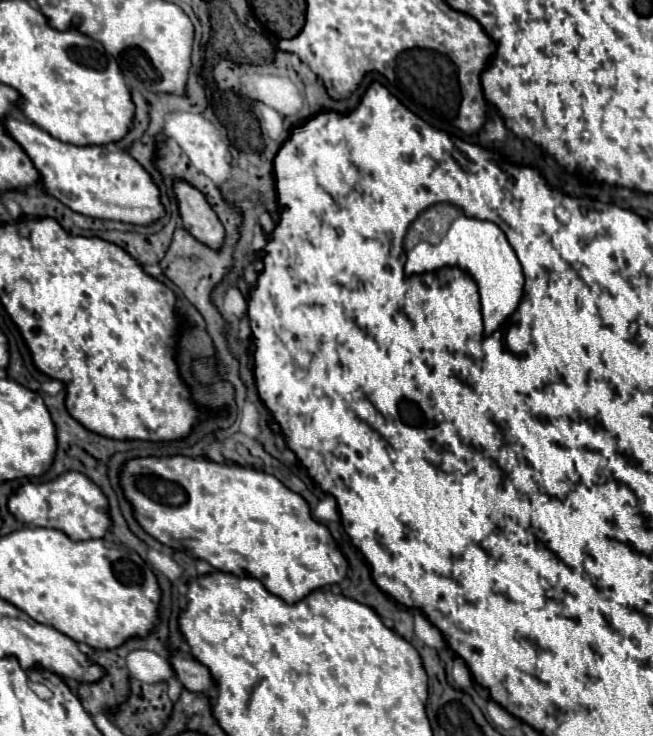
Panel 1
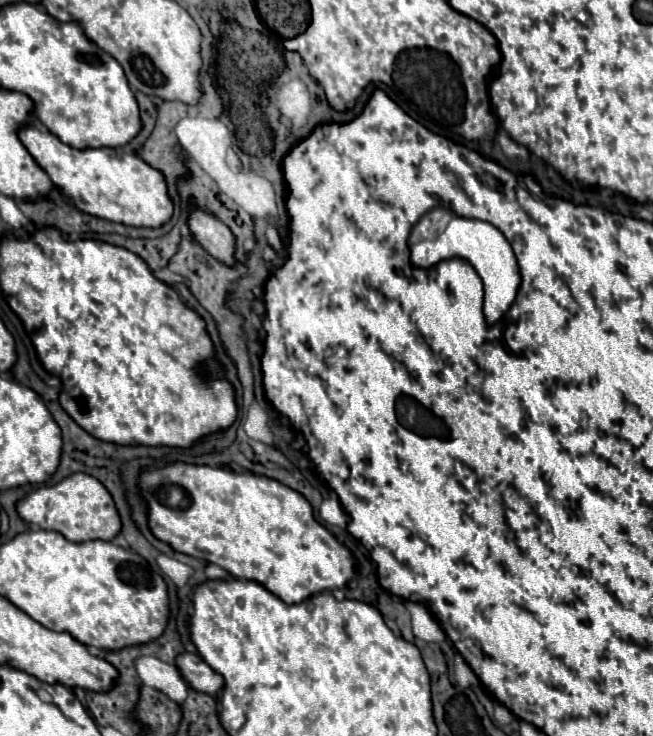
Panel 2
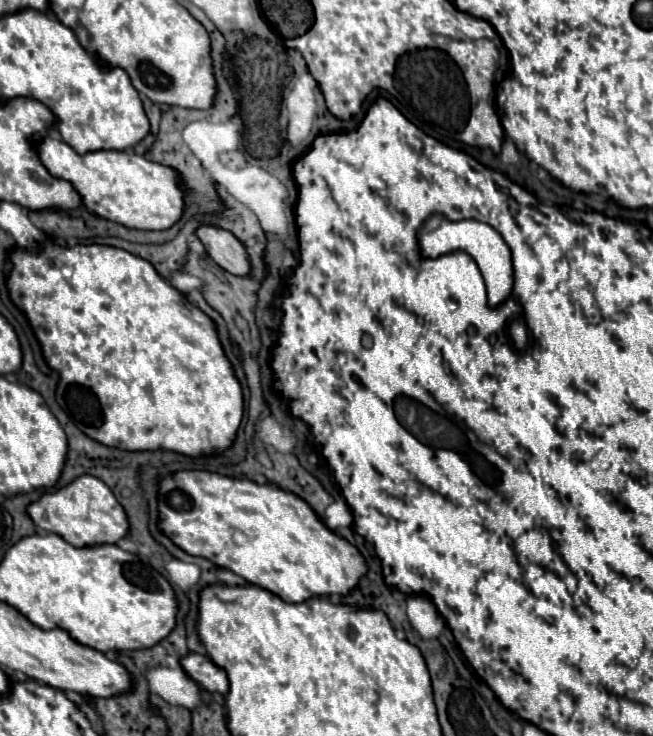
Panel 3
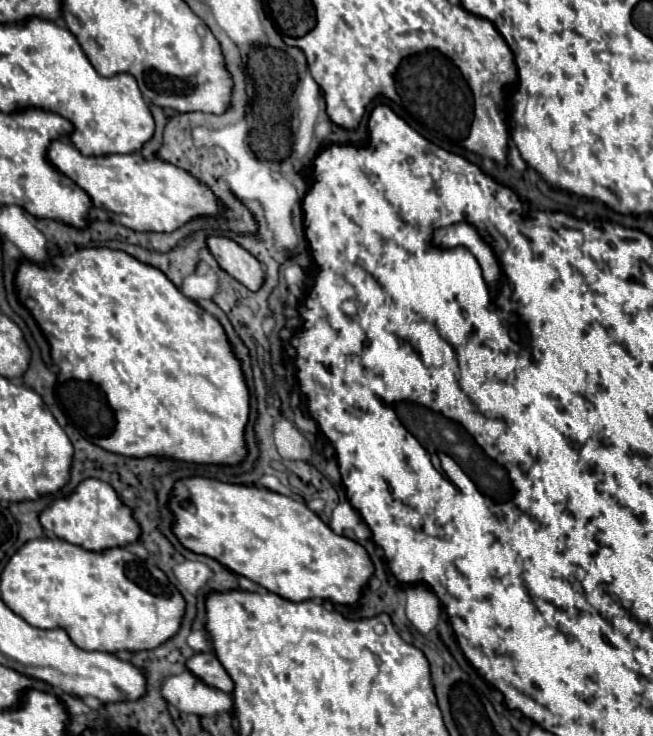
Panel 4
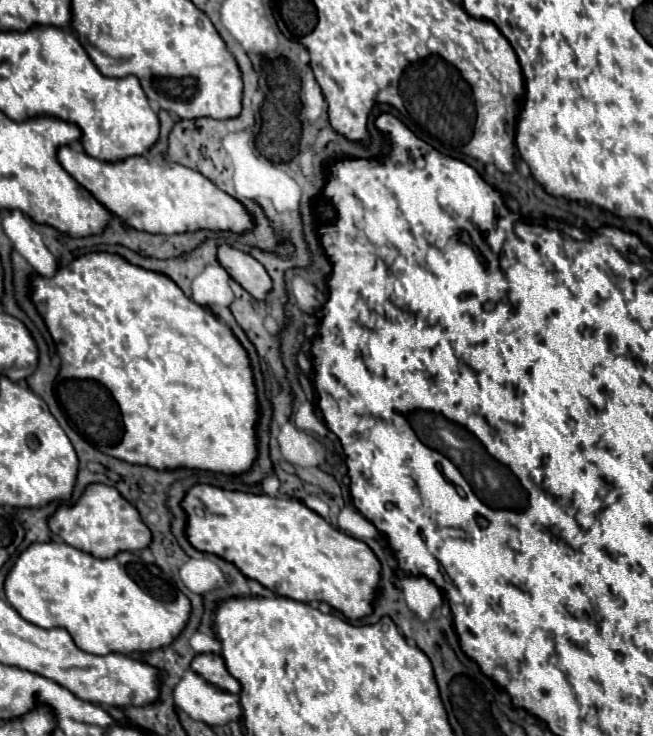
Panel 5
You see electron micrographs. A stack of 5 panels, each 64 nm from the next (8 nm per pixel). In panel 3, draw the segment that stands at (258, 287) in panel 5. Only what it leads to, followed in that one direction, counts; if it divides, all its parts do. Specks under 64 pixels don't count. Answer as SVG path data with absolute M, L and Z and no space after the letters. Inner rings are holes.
M200 224L196 228L196 236L204 244L208 256L218 266L228 270L230 274L238 274L238 276L246 276L248 274L248 270L250 270L248 256L244 252L242 242L232 232L222 230L218 226Z

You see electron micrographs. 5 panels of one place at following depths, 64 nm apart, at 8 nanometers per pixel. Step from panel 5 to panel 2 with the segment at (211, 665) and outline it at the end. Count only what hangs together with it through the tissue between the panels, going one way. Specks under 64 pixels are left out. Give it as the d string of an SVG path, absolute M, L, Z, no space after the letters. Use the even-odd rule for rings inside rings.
M182 652L176 658L176 668L180 670L182 678L188 682L192 690L206 692L206 694L216 694L222 688L222 676L216 674L198 654Z

